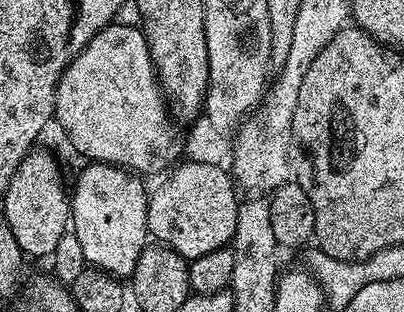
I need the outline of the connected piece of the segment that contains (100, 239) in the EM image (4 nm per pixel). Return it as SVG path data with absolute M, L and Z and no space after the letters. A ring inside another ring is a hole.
M104 161L84 164L79 173L75 189L70 192L71 220L70 228L81 242L81 251L85 251L88 266L112 273L120 279L130 278L137 267L137 259L141 259L141 251L149 243L147 232L147 199L148 186L143 186L138 176L130 169L123 169L119 165L107 165Z

